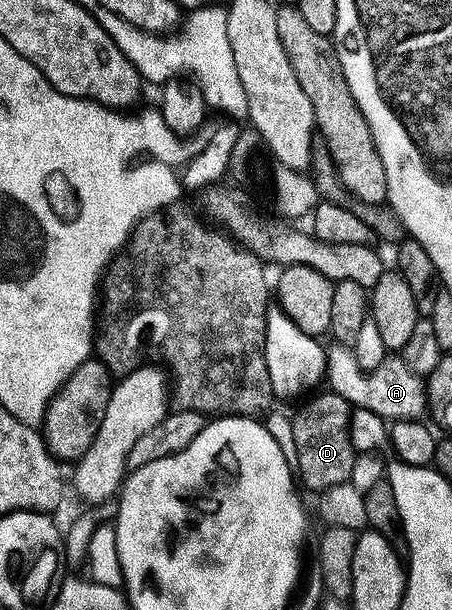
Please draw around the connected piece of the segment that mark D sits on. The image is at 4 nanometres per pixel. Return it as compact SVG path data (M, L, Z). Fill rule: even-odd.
M333 391L315 396L297 416L293 418L294 443L298 451L298 475L305 485L316 493L323 493L332 486L347 485L352 480L358 450L351 443L350 423L353 406Z

